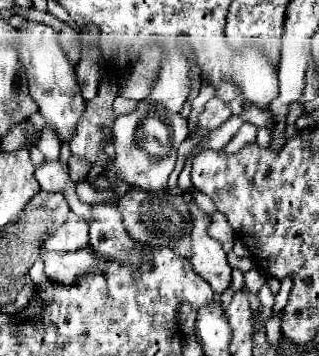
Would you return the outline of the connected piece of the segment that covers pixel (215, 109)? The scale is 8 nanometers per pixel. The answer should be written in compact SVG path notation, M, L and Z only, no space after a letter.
M214 97L214 99L210 99L210 101L206 103L204 111L198 115L196 127L202 129L202 131L214 131L214 129L218 129L224 121L228 121L230 115L232 115L230 107L228 107L224 101L220 101L218 97Z

